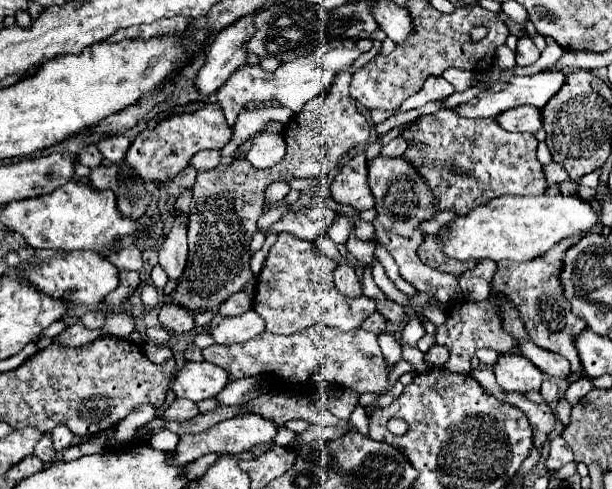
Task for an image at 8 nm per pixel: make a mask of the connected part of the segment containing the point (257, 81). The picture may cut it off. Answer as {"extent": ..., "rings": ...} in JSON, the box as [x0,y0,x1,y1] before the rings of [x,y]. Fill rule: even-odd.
{"extent":[203,46,357,128],"rings":[[[319,46],[317,50],[313,50],[307,56],[295,58],[291,62],[281,64],[275,72],[265,72],[261,66],[243,66],[241,70],[237,70],[237,74],[233,74],[229,78],[229,82],[223,84],[223,88],[215,94],[205,98],[203,102],[217,102],[223,108],[223,114],[227,118],[227,124],[231,128],[235,128],[235,120],[239,112],[247,106],[247,104],[257,104],[257,102],[265,102],[265,100],[277,100],[281,102],[281,106],[287,106],[293,110],[293,114],[299,114],[303,110],[303,106],[307,102],[311,102],[313,98],[321,96],[327,88],[331,88],[333,80],[337,78],[337,74],[343,68],[349,68],[353,64],[353,60],[357,58],[357,52],[353,48],[323,48]]]}

